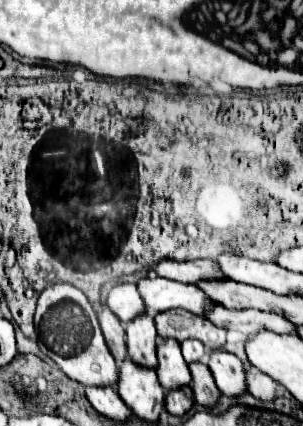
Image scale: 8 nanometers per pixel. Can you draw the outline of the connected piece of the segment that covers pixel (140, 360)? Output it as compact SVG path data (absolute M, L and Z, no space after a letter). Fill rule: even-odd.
M144 314L136 320L126 324L126 344L128 344L128 358L132 358L136 364L142 364L144 368L154 368L158 364L154 356L156 348L156 326L154 318Z

